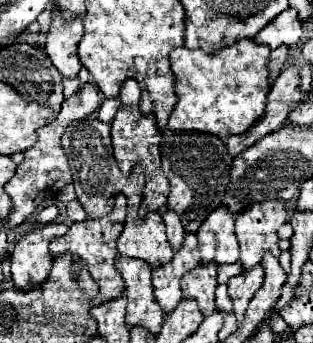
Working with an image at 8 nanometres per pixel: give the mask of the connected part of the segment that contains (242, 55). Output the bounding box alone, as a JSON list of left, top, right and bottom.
[168,38,270,138]

